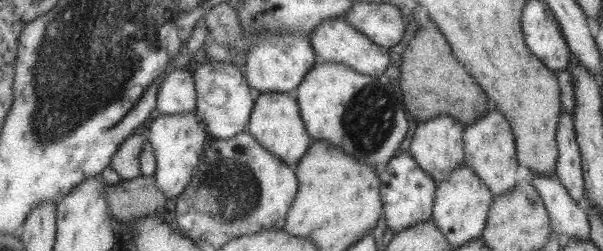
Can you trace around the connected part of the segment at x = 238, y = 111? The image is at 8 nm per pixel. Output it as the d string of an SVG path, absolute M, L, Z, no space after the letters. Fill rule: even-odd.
M205 60L193 72L193 80L196 94L194 117L203 123L210 139L228 139L242 132L243 124L249 121L256 93L247 84L239 67L230 62Z

